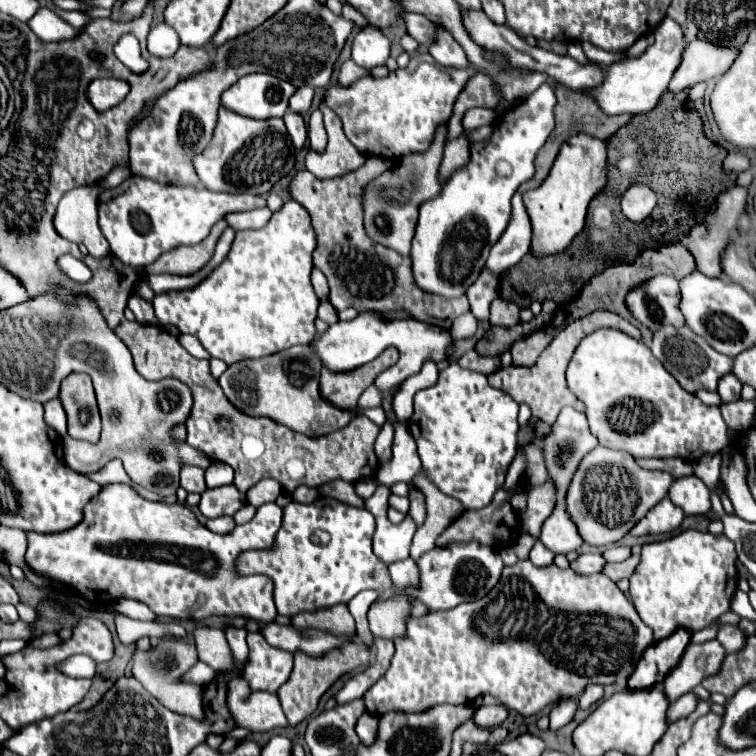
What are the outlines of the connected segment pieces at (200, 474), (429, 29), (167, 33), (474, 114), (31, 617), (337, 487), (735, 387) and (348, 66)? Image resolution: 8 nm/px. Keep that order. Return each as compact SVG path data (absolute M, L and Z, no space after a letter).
M184 465L180 469L180 485L188 493L204 493L206 491L204 469L202 467L196 467L196 465Z
M404 13L402 21L406 25L406 33L414 37L418 43L430 45L432 39L436 39L436 27L428 17L416 15L416 13Z
M160 21L150 29L150 33L148 33L148 51L152 55L170 57L178 51L178 47L180 47L180 39L178 39L176 31L172 31L172 27L168 27L168 23Z
M474 107L474 109L468 109L464 113L462 125L464 125L464 129L476 129L476 127L482 127L482 125L492 125L494 119L496 119L496 111L494 109Z
M18 603L18 605L16 605L16 609L20 620L30 625L34 625L36 623L36 611L34 611L29 605L26 605L25 603Z
M337 479L327 483L321 486L319 491L326 497L334 497L334 499L344 501L344 503L348 503L350 506L364 507L364 500L356 494L354 484L344 480Z
M726 375L718 383L718 395L720 395L722 403L738 401L740 399L740 391L742 391L742 383L734 375Z
M348 59L348 61L344 61L342 67L340 67L340 83L342 83L342 85L348 85L348 83L356 81L358 77L362 77L362 75L366 75L366 73L368 73L366 69L360 69L352 59Z

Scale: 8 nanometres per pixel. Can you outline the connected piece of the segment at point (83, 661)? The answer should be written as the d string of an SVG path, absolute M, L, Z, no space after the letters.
M72 655L60 667L62 667L60 671L64 671L70 677L88 677L90 679L96 671L96 663L86 655Z

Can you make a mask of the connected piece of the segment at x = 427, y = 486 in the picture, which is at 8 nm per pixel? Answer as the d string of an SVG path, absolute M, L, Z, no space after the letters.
M424 469L418 471L416 477L410 481L418 491L424 493L426 501L426 521L424 525L416 531L412 547L410 547L410 557L418 559L424 555L428 549L432 549L432 539L436 539L454 517L460 517L464 507L453 497L448 497L438 491L438 487L424 475Z

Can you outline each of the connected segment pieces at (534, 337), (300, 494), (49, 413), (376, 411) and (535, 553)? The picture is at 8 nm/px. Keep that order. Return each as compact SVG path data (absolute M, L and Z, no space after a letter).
M552 323L534 331L532 335L516 341L512 345L512 363L514 365L532 365L540 357L540 353L550 345L552 341Z
M300 485L294 493L292 493L292 497L294 497L294 501L298 501L298 503L312 503L318 497L320 493L317 488L311 488L306 485Z
M50 399L44 403L44 419L46 423L56 429L60 435L66 435L66 413L64 413L64 407L60 403L60 399Z
M354 407L352 413L354 413L354 415L366 415L366 417L372 419L376 425L384 425L384 423L386 423L386 415L384 415L384 409L382 409L382 407L372 407L372 409L358 409L358 407Z
M536 541L534 543L534 547L532 547L532 551L530 551L529 559L534 563L534 565L540 565L540 567L544 567L544 565L548 565L548 563L552 563L552 559L554 559L554 553L550 551L550 549L546 549L540 541Z

